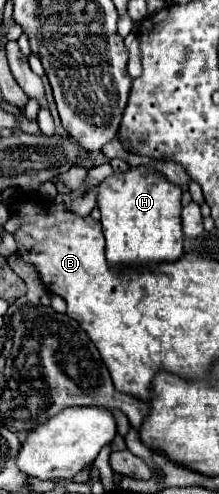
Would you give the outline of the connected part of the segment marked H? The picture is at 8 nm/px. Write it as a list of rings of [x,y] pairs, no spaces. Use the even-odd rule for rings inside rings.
[[[147,166],[113,172],[99,186],[97,206],[101,210],[107,260],[111,266],[135,266],[147,262],[171,262],[183,256],[181,230],[181,186],[171,184],[161,172]]]

